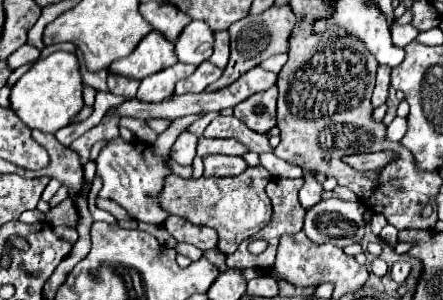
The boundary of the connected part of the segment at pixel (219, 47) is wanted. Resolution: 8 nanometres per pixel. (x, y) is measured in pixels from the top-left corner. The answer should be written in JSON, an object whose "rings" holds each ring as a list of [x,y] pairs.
{"rings":[[[216,32],[216,44],[214,44],[214,54],[210,56],[210,62],[220,66],[220,68],[226,68],[228,64],[228,56],[230,56],[230,38],[228,38],[228,32]]]}

